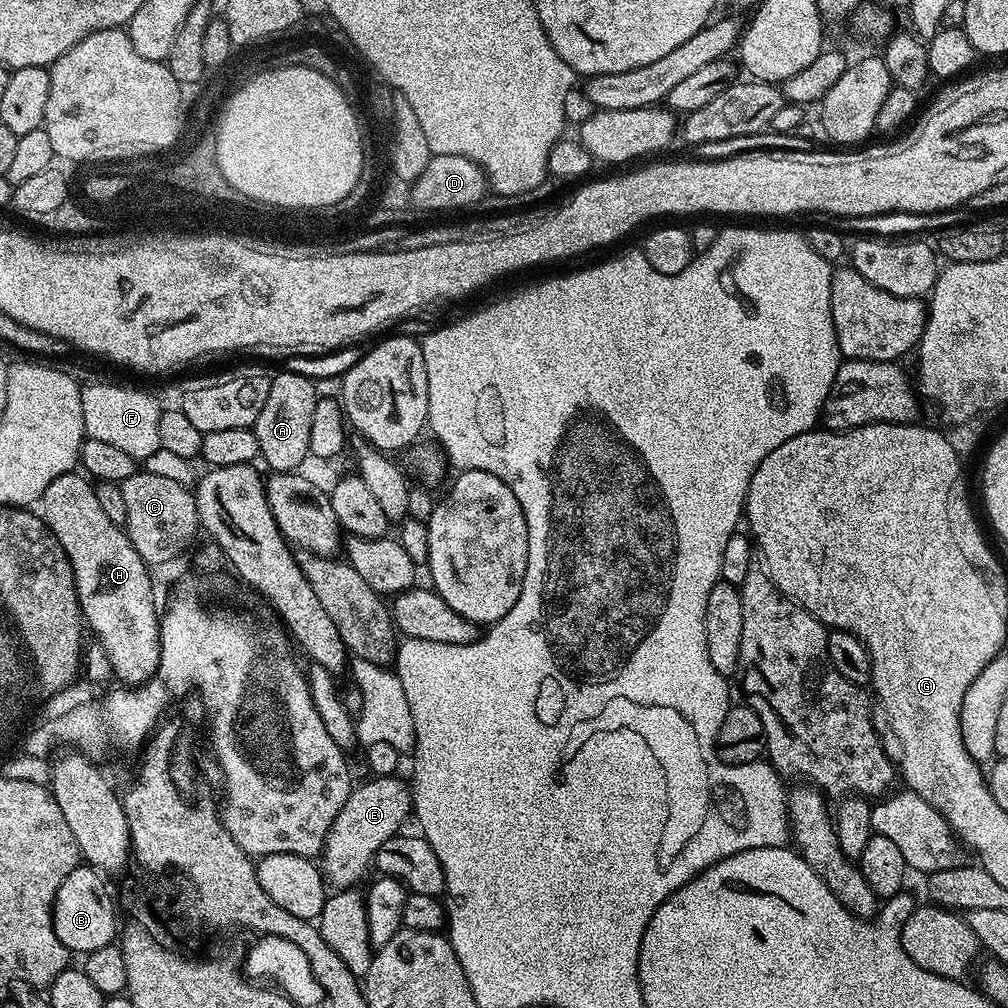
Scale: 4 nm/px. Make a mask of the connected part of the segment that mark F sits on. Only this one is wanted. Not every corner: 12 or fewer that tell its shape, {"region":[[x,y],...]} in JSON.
{"region":[[84,384],[85,433],[138,462],[161,451],[151,391]]}

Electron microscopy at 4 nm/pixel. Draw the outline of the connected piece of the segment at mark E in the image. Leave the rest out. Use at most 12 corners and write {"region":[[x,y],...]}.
{"region":[[399,775],[368,778],[324,839],[322,875],[359,885],[414,808]]}

